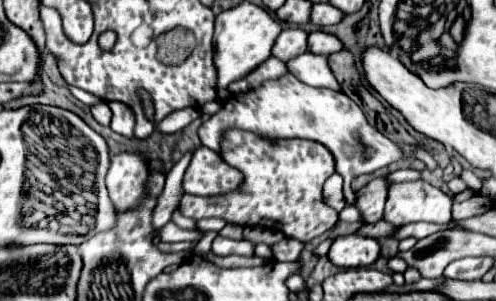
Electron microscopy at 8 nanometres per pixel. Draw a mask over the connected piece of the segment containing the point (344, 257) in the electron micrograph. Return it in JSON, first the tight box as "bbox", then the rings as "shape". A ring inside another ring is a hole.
{"bbox":[327,234,381,268],"shape":[[[355,234],[339,236],[335,238],[327,256],[335,266],[363,268],[379,260],[381,246],[375,238],[365,238],[365,236],[355,236]]]}

